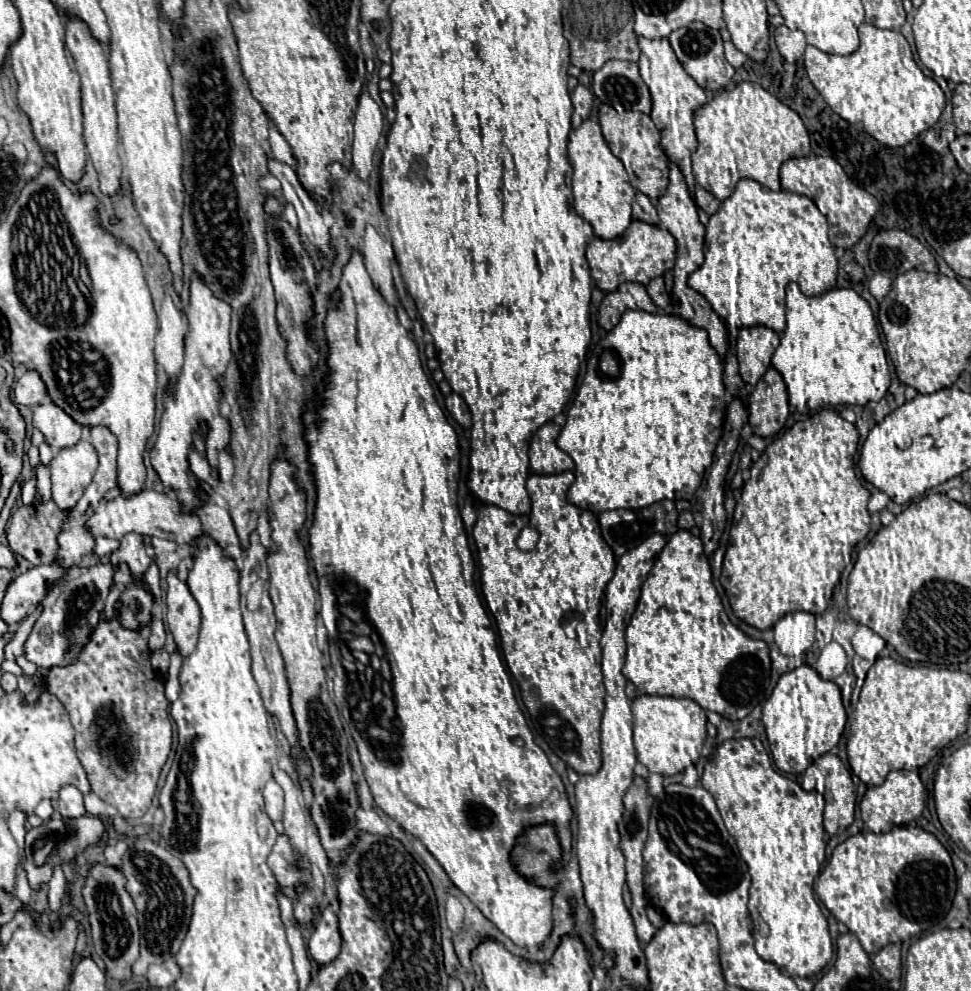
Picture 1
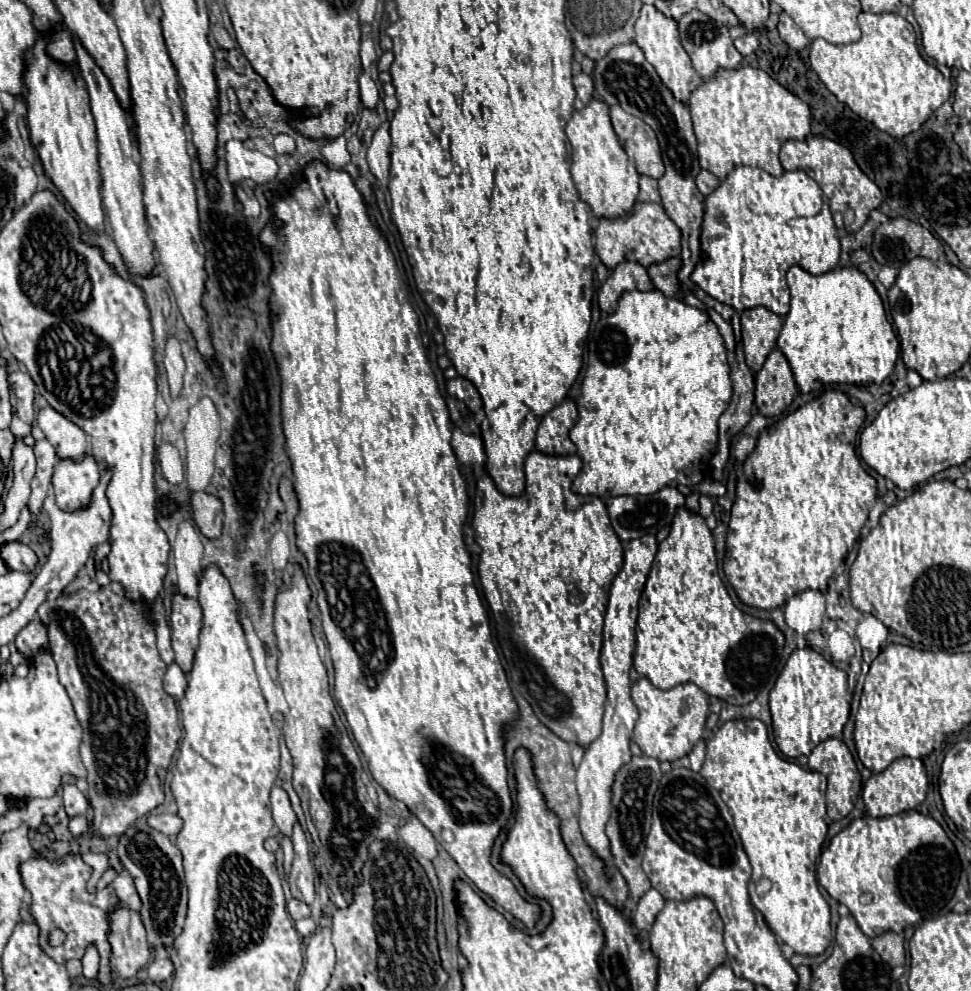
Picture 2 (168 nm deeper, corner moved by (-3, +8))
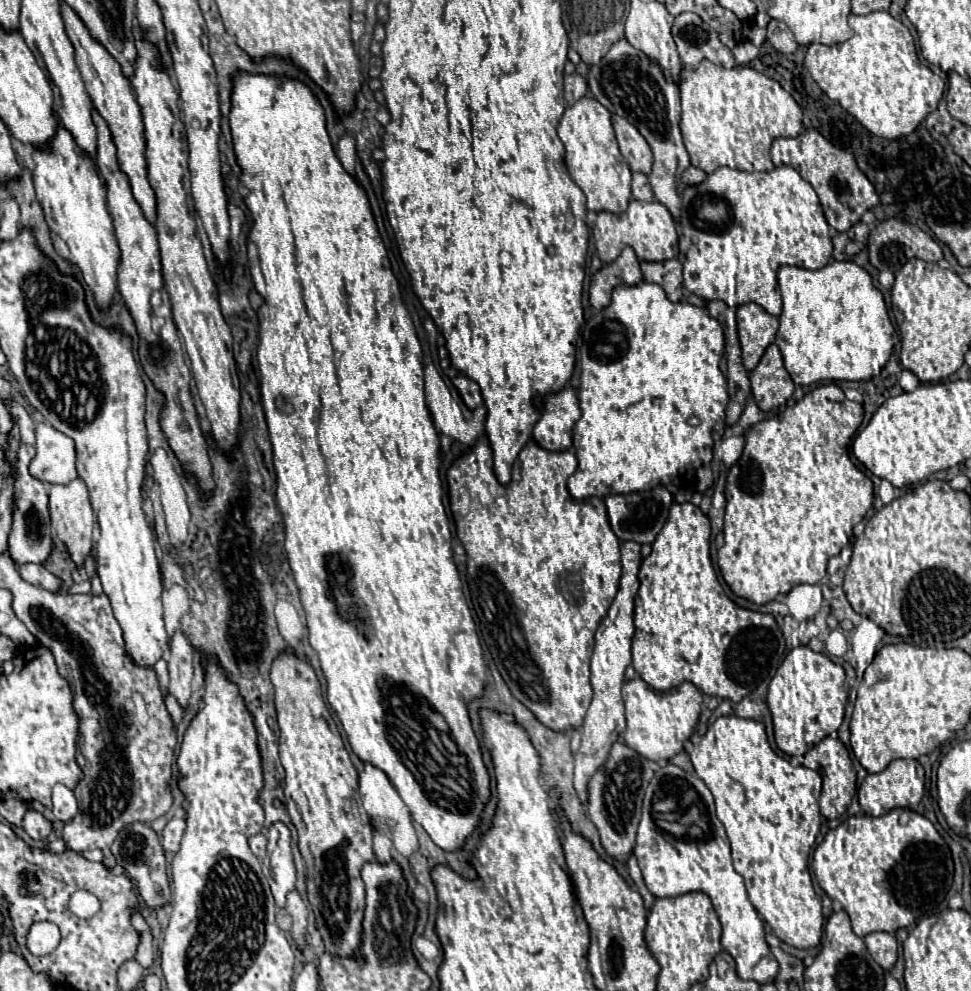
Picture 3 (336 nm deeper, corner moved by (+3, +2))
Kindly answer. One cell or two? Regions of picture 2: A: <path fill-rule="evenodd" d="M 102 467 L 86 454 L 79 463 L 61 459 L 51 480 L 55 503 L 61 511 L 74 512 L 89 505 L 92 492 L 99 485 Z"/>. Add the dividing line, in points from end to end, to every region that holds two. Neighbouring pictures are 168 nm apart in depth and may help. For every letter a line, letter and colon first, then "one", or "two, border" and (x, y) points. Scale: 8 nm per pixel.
A: one

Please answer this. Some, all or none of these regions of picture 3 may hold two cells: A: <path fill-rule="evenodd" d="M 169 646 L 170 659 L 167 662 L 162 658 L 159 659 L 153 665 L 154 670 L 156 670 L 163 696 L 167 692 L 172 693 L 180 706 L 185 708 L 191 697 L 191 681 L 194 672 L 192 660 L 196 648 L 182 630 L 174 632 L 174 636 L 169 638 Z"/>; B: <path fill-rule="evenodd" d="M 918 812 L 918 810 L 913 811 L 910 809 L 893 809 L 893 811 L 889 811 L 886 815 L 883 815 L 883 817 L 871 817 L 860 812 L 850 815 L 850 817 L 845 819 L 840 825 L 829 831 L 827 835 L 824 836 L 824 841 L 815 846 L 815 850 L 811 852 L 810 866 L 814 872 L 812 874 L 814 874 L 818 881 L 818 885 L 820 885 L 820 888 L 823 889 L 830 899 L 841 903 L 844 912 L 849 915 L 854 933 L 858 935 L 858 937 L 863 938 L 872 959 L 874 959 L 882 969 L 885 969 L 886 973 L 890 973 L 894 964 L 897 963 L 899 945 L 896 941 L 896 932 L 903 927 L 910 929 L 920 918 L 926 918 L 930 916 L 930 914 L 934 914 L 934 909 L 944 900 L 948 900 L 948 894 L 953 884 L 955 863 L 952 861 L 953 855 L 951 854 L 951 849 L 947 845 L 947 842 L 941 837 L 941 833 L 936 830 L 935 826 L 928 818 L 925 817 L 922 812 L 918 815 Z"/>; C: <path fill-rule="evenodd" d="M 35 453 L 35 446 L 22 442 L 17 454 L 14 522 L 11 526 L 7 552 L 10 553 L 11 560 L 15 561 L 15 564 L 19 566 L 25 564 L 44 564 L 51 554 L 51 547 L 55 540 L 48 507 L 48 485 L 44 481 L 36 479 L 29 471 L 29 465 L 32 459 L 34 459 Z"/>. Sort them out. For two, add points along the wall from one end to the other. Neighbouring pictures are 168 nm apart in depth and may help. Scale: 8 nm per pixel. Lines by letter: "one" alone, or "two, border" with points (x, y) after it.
A: two, border (167, 662), (168, 677), (168, 691)
B: two, border (894, 934), (891, 932), (875, 931), (862, 937)
C: one

